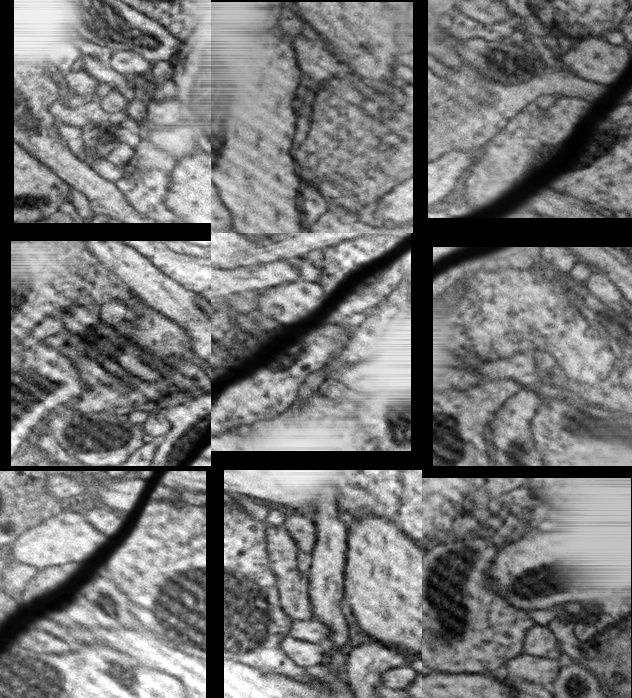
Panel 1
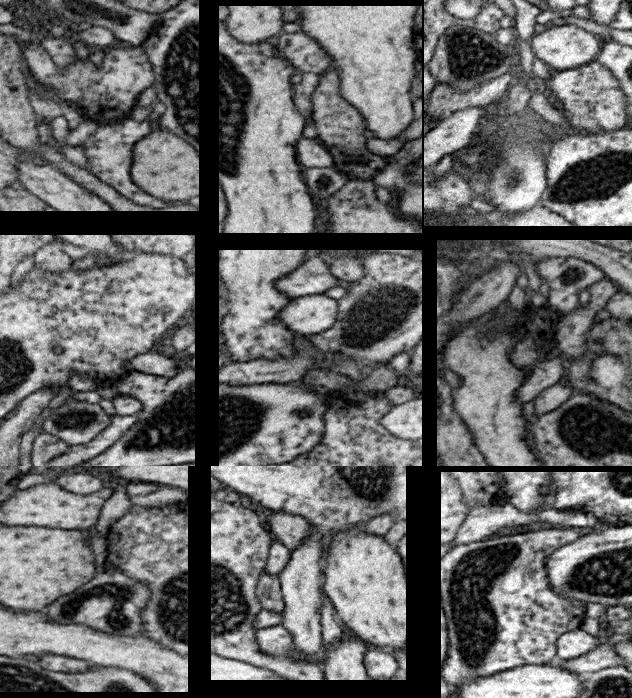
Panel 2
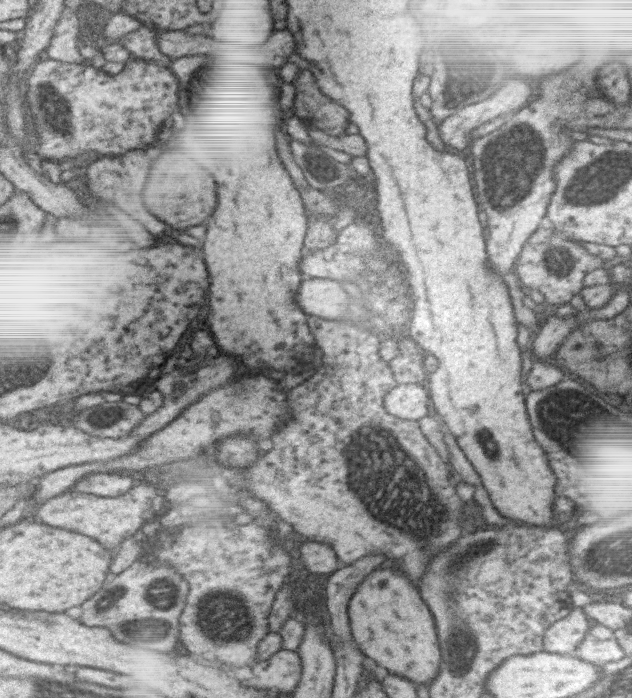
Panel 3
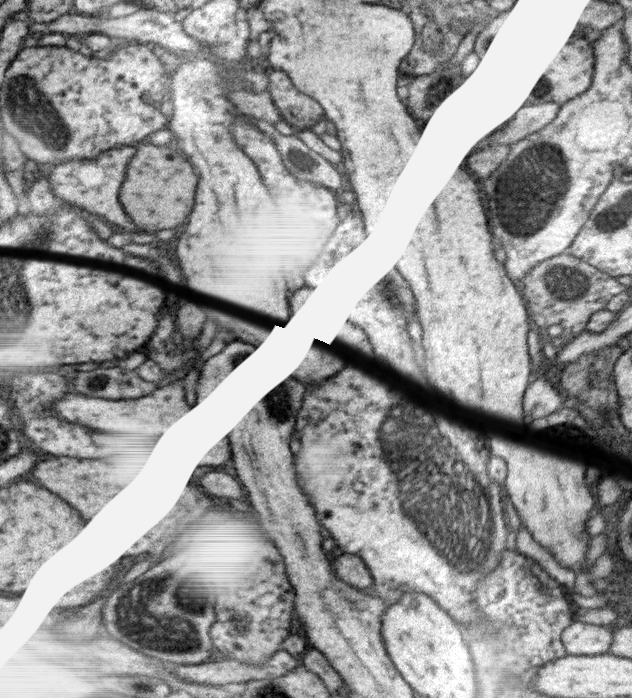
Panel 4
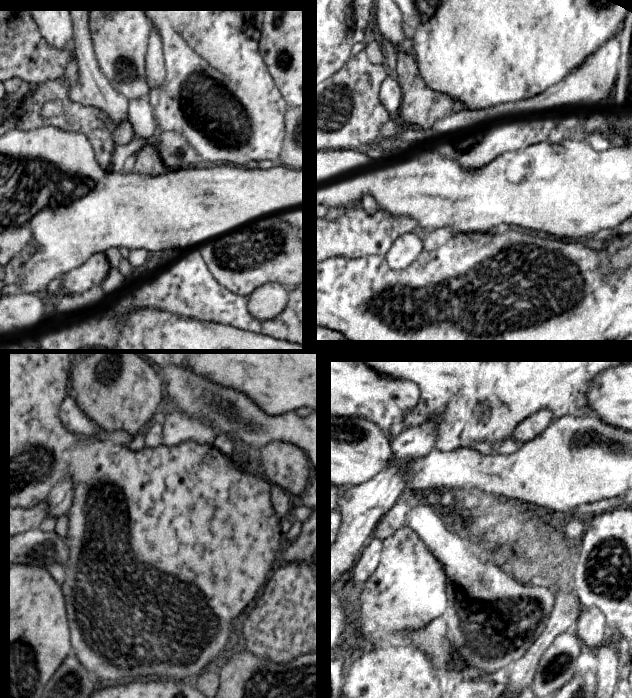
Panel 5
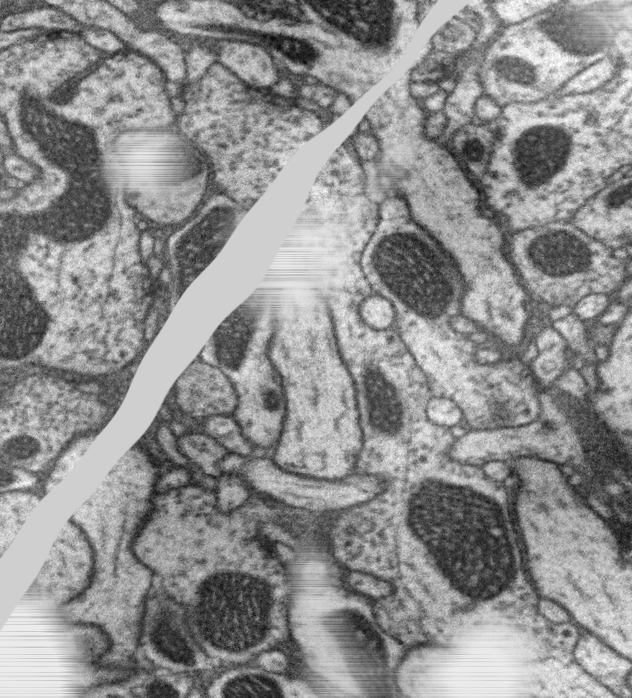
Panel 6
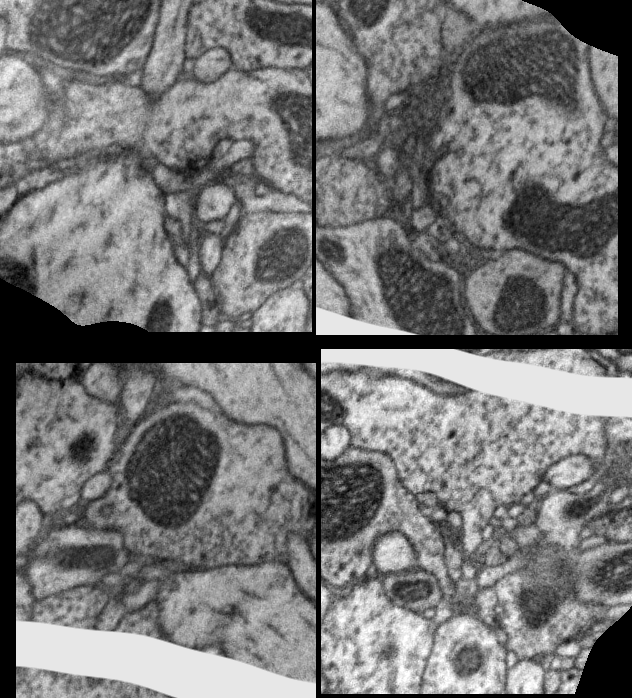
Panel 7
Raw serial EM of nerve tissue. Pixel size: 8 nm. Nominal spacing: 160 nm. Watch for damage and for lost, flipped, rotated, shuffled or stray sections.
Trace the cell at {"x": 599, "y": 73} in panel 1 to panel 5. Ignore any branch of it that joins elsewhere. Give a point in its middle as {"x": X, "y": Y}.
{"x": 119, "y": 29}

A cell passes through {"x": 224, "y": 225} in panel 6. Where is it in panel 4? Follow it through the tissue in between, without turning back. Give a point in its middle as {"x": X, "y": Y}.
{"x": 345, "y": 626}

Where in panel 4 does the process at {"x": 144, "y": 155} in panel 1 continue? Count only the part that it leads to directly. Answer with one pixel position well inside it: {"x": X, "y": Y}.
{"x": 96, "y": 185}

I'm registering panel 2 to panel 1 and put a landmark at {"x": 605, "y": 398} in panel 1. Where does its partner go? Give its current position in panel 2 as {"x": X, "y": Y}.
{"x": 621, "y": 406}

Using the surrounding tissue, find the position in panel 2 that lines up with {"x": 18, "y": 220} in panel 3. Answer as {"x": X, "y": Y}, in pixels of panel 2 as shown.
{"x": 6, "y": 198}

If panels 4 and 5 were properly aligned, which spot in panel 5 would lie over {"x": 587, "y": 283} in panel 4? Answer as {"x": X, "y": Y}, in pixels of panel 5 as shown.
{"x": 348, "y": 87}

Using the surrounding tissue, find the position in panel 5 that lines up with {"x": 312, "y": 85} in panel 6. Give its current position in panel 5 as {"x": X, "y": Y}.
{"x": 77, "y": 270}

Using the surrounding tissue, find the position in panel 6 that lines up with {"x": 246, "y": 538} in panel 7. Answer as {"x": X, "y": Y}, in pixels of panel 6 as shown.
{"x": 257, "y": 517}

